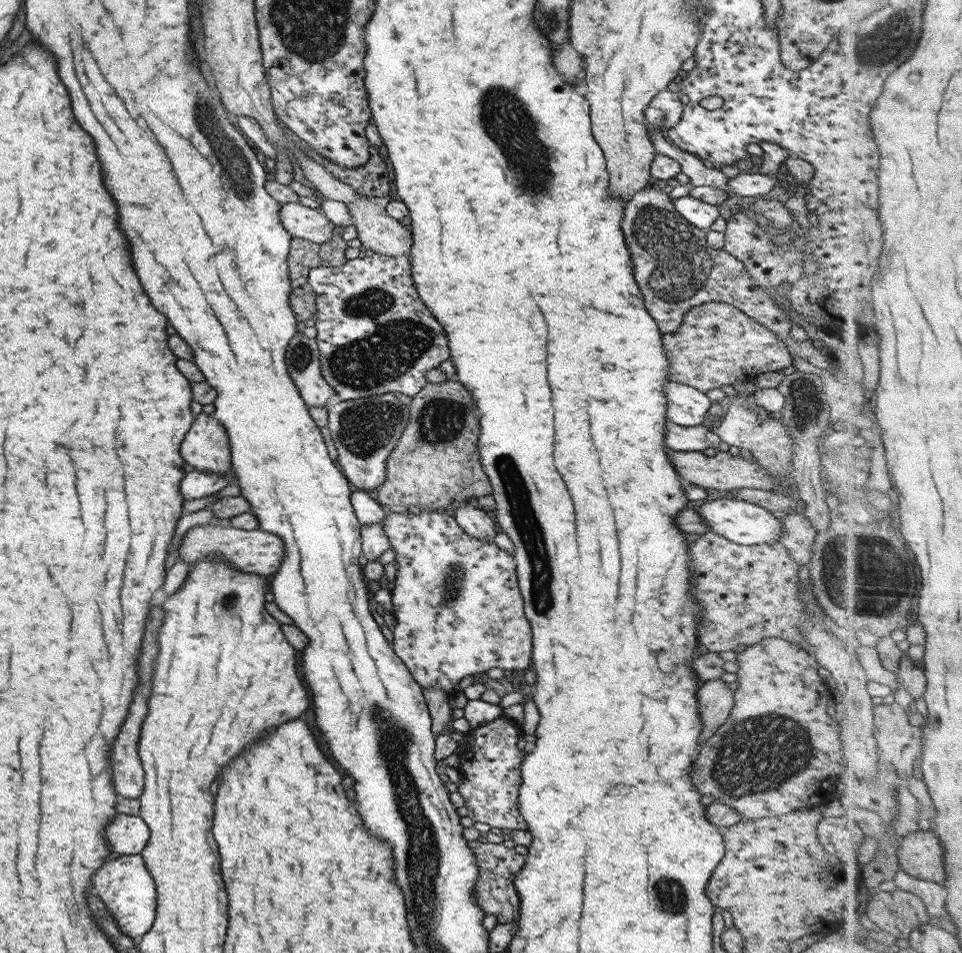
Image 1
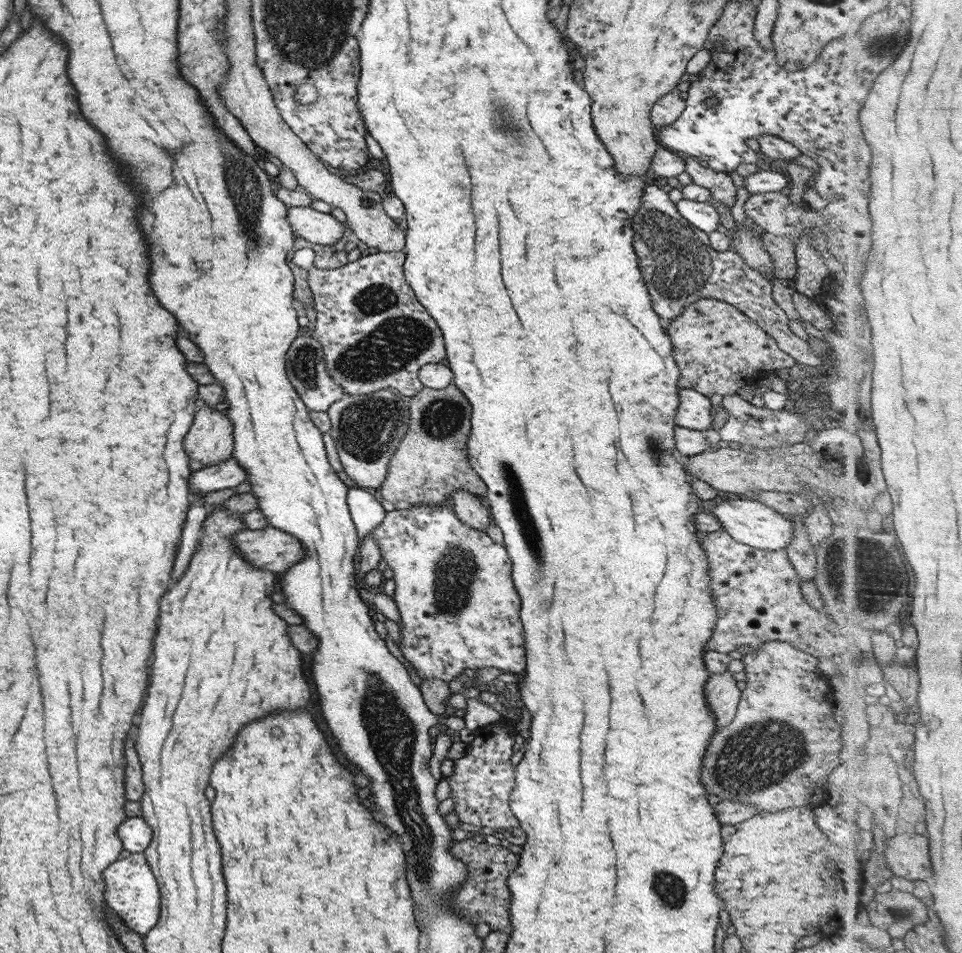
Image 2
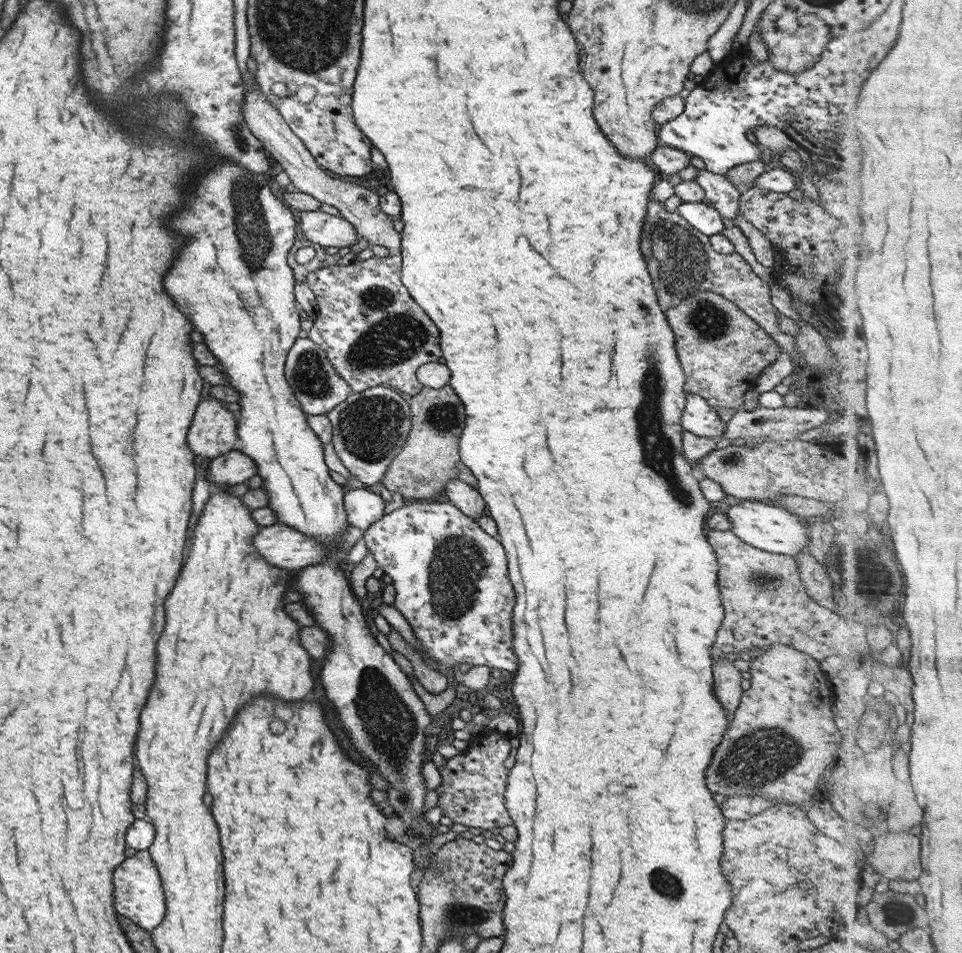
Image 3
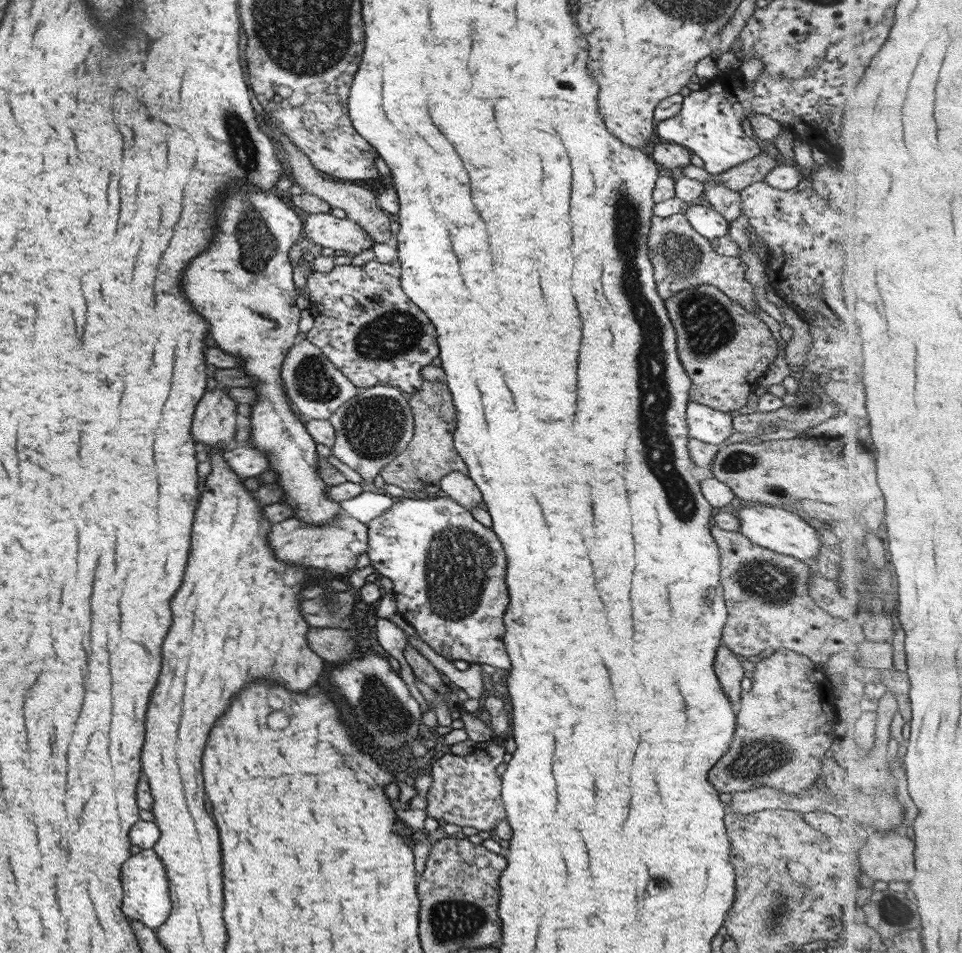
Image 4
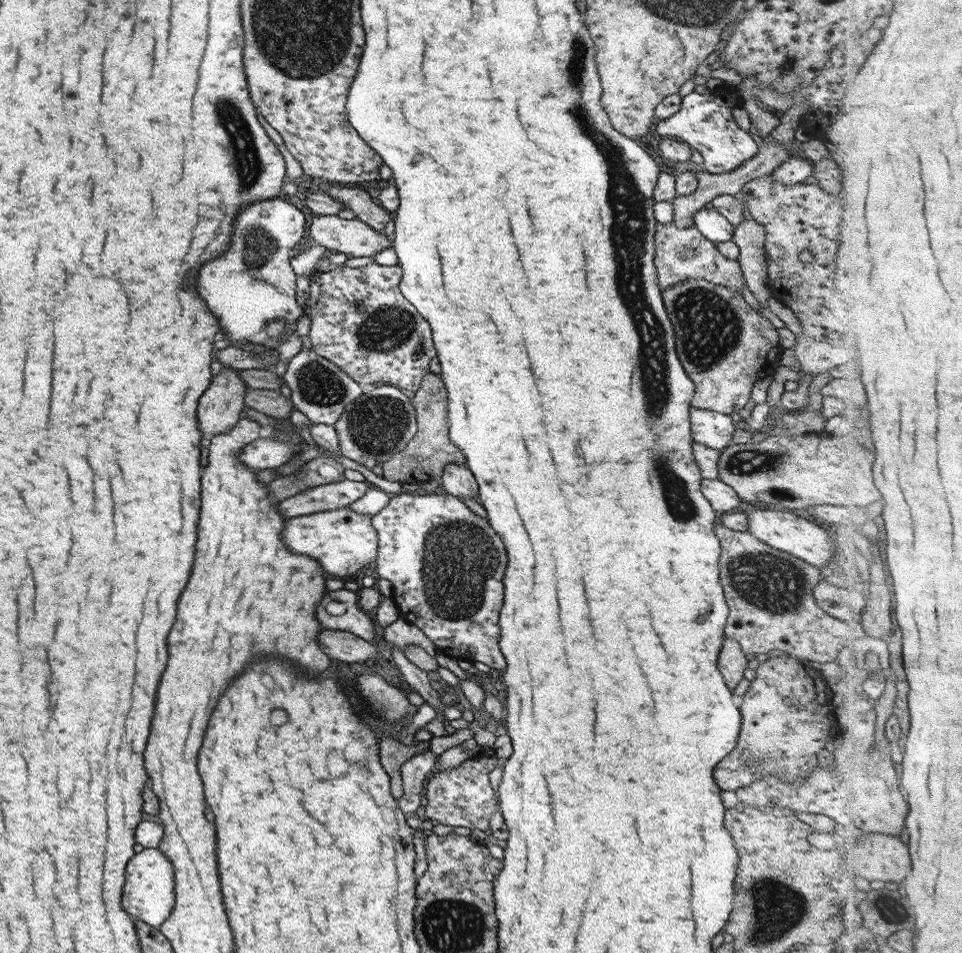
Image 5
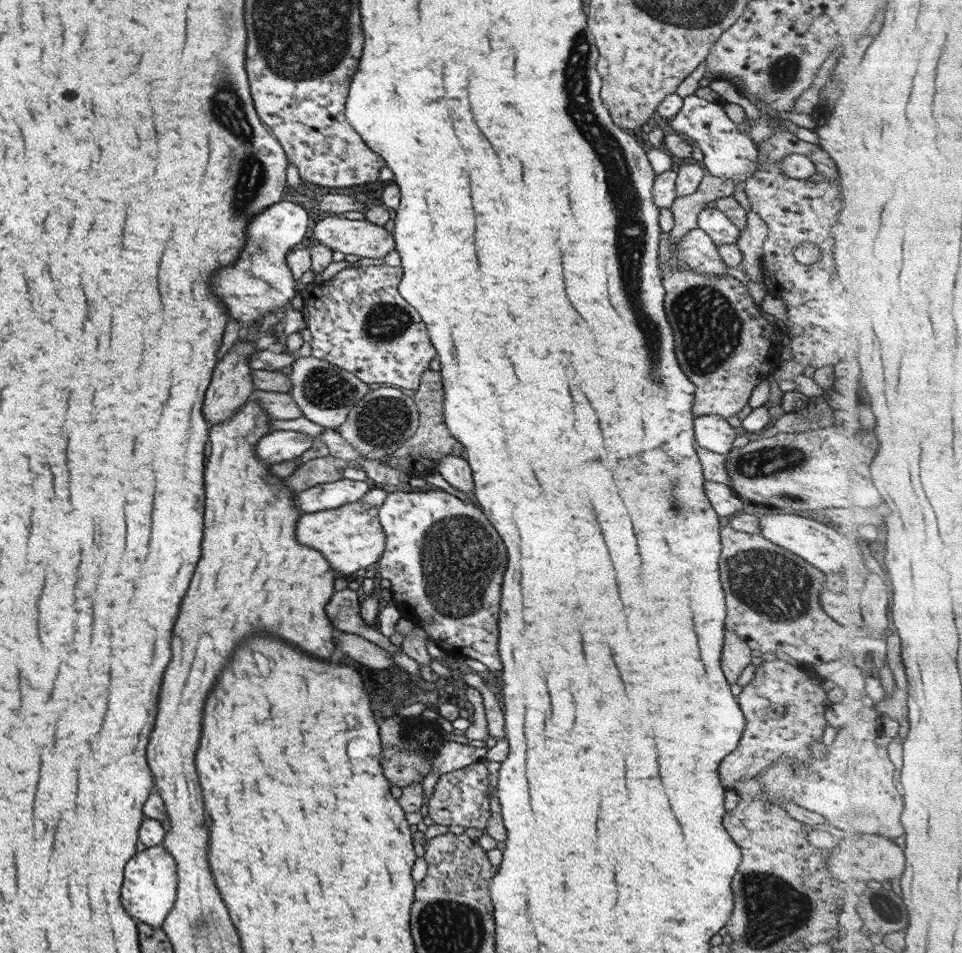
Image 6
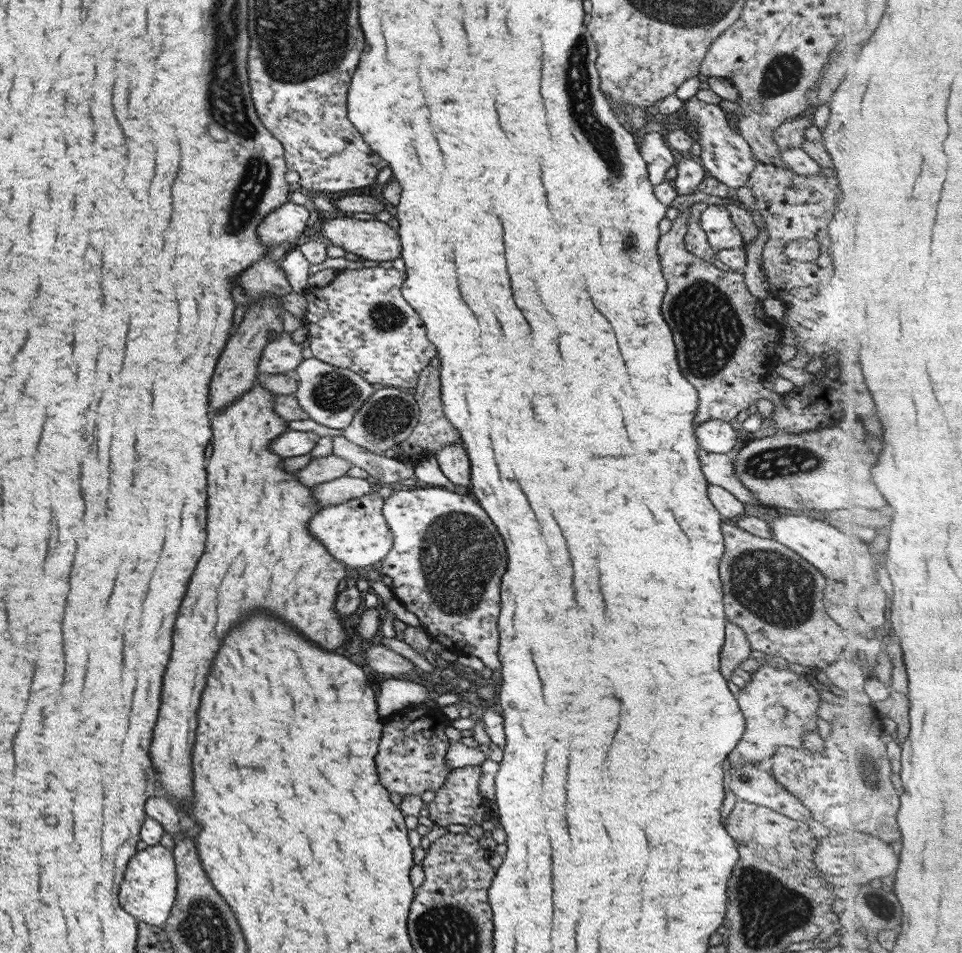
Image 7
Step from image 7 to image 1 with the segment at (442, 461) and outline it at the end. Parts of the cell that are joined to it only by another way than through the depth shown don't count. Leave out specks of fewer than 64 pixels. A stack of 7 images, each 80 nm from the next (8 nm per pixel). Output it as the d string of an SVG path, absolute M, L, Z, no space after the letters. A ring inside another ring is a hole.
M460 501L454 505L451 514L459 528L479 541L493 542L497 526L492 516L476 506L474 501Z

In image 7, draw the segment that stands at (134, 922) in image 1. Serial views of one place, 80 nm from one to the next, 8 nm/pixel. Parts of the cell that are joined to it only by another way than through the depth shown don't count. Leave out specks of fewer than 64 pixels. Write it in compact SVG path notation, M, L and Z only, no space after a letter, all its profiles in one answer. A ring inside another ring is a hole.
M155 844L146 846L127 861L126 870L118 888L121 908L136 921L162 927L176 897L176 873L172 849Z

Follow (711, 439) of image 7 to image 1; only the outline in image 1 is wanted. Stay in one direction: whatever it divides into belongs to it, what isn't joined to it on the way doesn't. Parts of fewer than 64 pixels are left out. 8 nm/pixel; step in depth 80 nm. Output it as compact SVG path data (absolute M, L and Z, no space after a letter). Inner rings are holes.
M673 381L663 383L662 392L667 401L664 410L667 421L684 427L701 425L711 404L704 393Z

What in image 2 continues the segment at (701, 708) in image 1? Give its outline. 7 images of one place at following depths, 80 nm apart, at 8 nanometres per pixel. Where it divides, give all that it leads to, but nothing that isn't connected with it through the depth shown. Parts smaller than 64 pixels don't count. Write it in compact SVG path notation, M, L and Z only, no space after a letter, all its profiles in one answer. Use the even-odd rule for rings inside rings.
M726 669L723 673L709 675L704 684L704 699L714 718L714 730L717 731L729 724L739 700L740 691L735 686L732 674Z

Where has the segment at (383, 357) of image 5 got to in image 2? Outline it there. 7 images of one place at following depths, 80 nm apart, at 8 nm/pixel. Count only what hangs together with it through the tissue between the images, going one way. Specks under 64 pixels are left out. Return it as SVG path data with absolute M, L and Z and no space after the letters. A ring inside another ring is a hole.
M377 252L361 256L343 267L323 270L311 268L307 272L307 288L311 292L315 311L315 326L311 338L322 348L324 365L331 380L343 389L345 395L369 395L379 390L397 390L406 397L415 397L422 389L418 370L425 364L438 363L445 358L441 332L430 314L413 296L403 278L404 253Z

